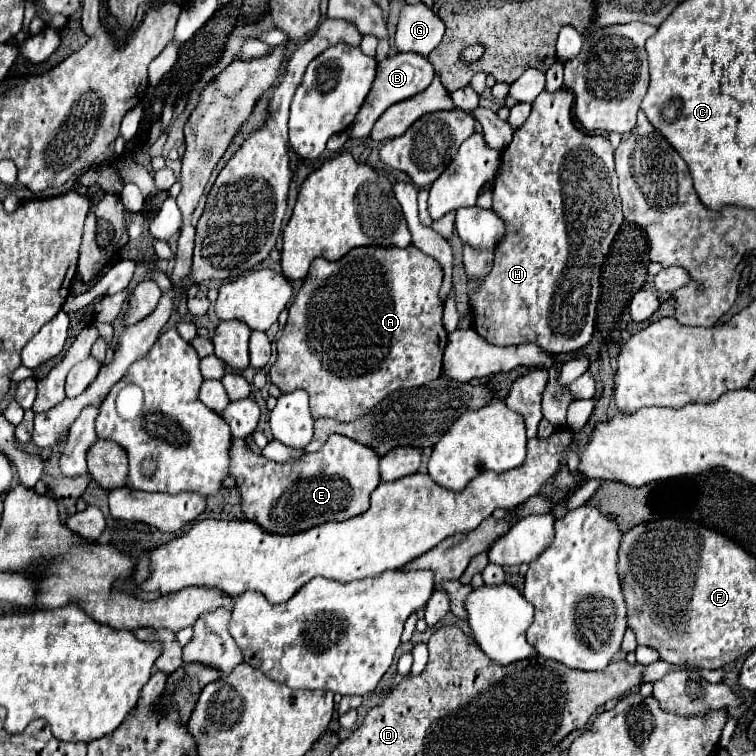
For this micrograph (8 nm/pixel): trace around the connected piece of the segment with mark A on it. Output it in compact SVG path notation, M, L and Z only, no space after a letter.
M415 245L405 249L355 247L339 261L315 259L303 287L289 307L289 321L277 341L277 361L269 369L271 383L277 385L281 393L305 389L311 399L313 419L355 421L391 393L435 381L441 373L447 345L447 331L441 323L441 281L441 265Z

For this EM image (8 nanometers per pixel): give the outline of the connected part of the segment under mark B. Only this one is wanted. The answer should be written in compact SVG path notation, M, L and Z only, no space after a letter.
M397 53L393 57L387 57L383 61L379 61L377 65L377 77L373 81L371 93L367 95L367 101L363 103L363 109L359 109L355 121L349 127L349 139L365 139L371 133L371 127L375 125L375 121L385 113L387 107L405 101L417 93L421 93L423 89L429 87L433 79L433 69L431 63L427 61L427 57L419 55L419 53Z

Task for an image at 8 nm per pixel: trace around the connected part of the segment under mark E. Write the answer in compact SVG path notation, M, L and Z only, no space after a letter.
M331 435L327 443L303 459L275 463L245 447L245 439L233 439L229 473L237 481L243 513L269 533L299 533L327 521L345 521L369 509L369 495L381 483L381 455L363 443L343 435Z

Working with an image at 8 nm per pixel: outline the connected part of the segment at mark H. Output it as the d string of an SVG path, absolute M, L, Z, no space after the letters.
M559 89L555 93L543 91L533 101L531 115L527 117L523 127L519 127L515 131L513 141L501 155L501 165L499 165L499 171L495 175L495 185L493 185L493 209L495 209L495 213L499 213L499 217L503 217L507 221L509 233L507 233L507 241L503 241L503 245L499 245L499 249L495 249L495 261L493 261L491 273L487 275L487 281L483 281L479 285L469 283L469 305L473 311L473 327L481 337L485 337L487 341L491 341L495 345L537 343L539 349L543 349L549 355L569 353L569 351L577 351L577 349L585 347L591 341L593 329L595 329L595 315L597 315L597 301L599 301L599 273L601 273L605 255L613 243L613 237L617 235L617 231L623 223L623 213L621 213L621 201L619 201L619 193L617 193L613 147L607 137L587 135L581 129L577 129L573 123L573 117L571 117L571 109L573 109L573 93L569 89Z

